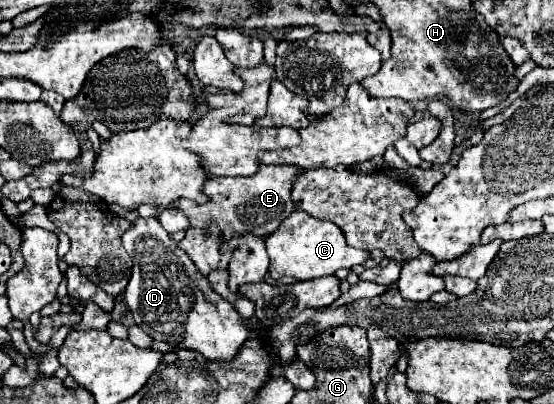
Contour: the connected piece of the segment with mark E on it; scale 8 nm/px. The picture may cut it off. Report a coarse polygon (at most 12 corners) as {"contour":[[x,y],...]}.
{"contour":[[298,167],[210,177],[208,203],[170,203],[190,227],[270,235],[292,213]]}

